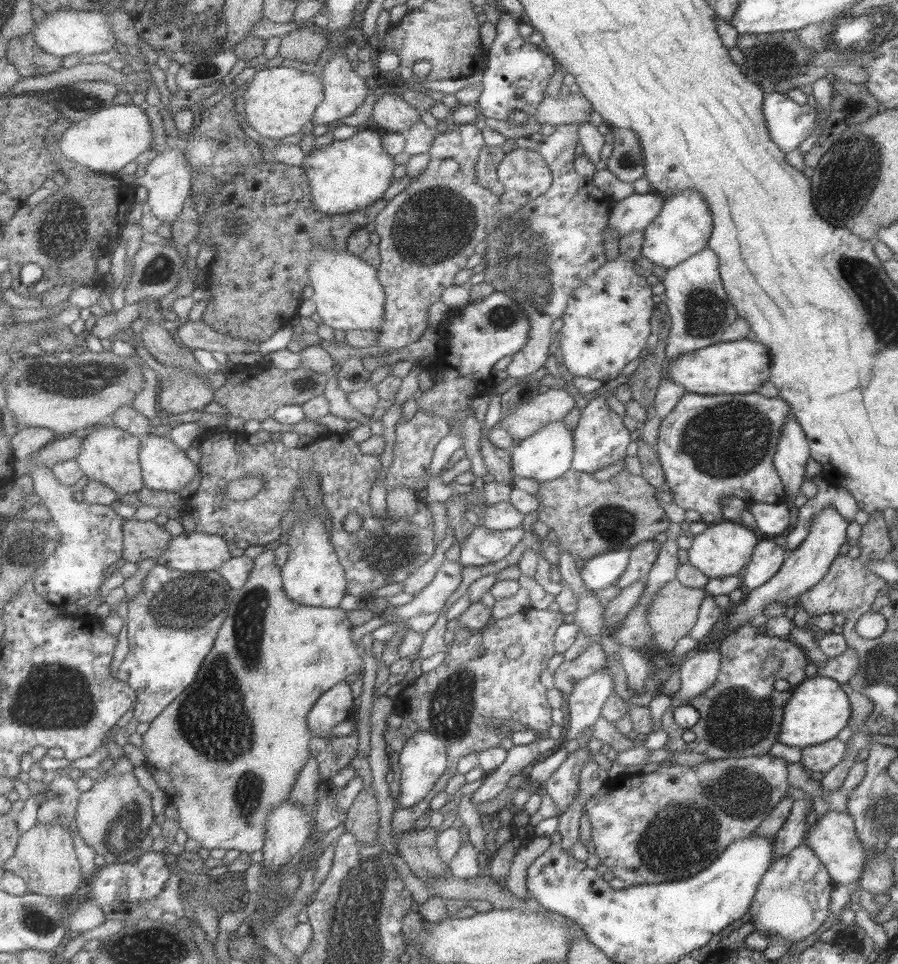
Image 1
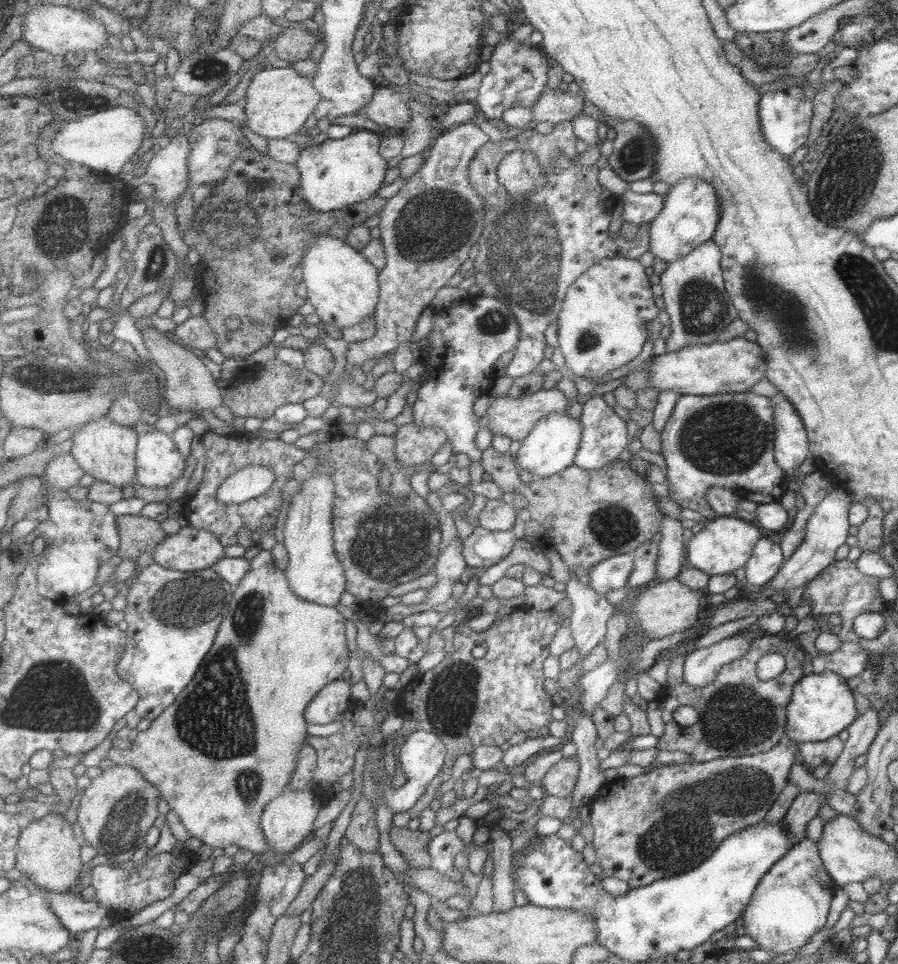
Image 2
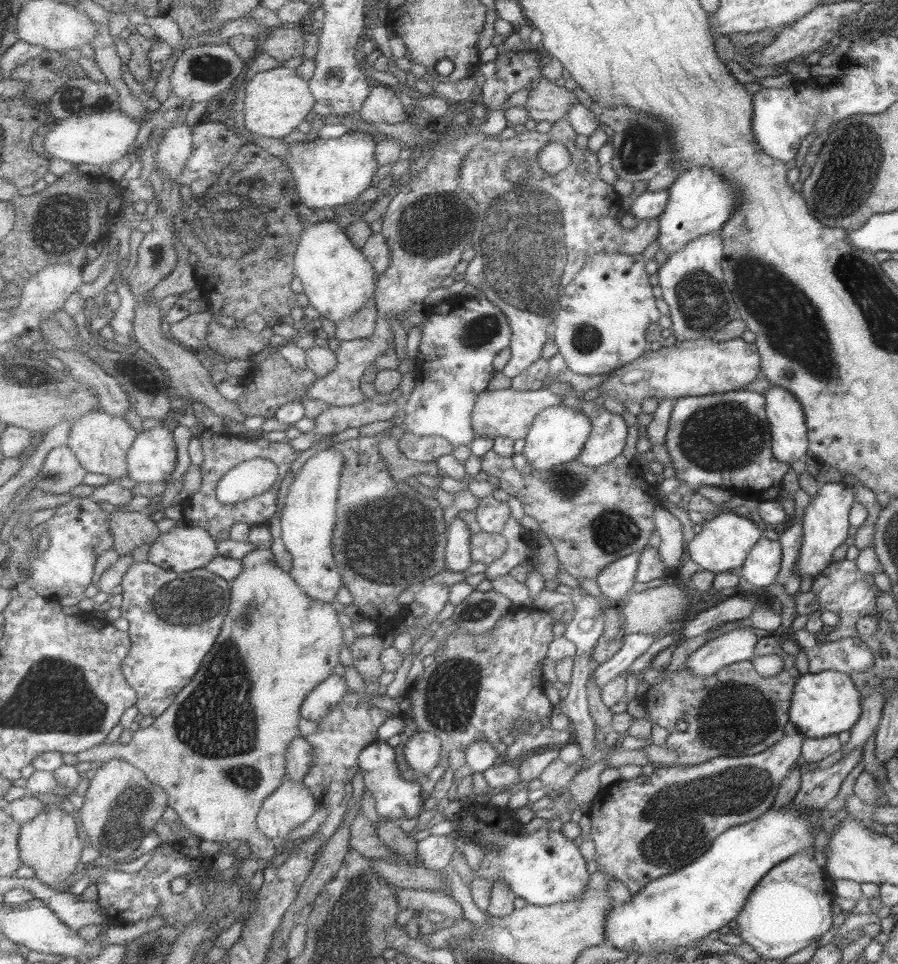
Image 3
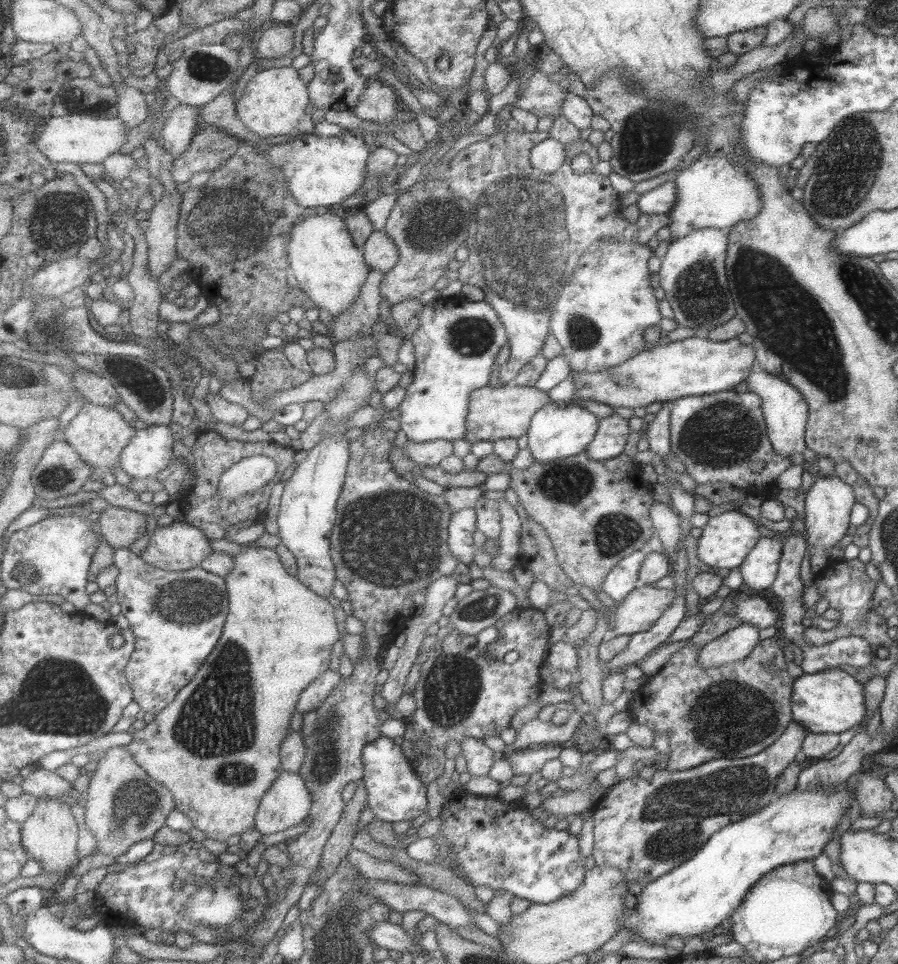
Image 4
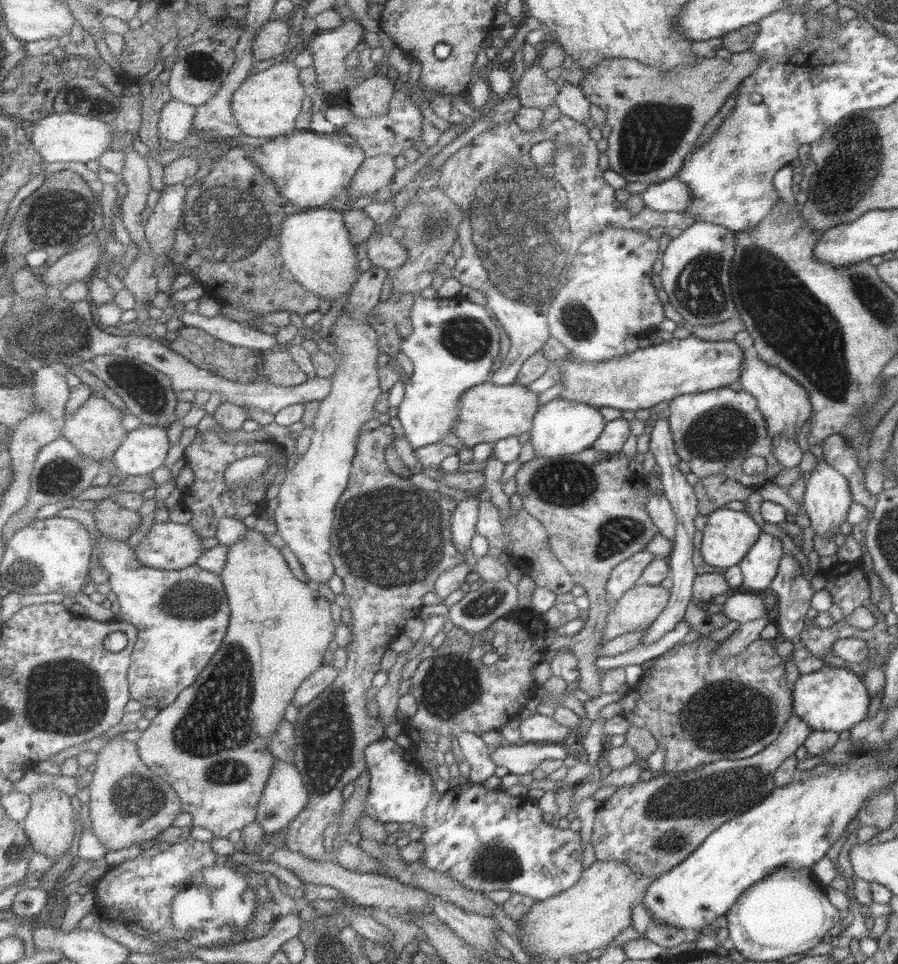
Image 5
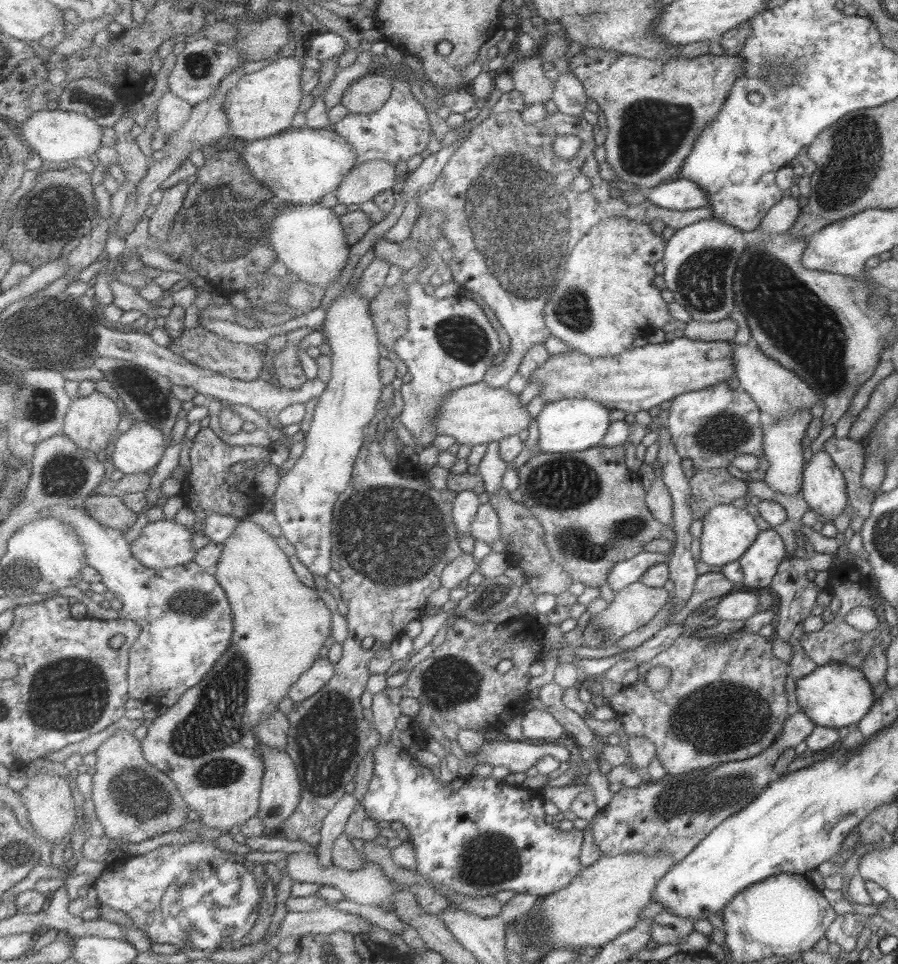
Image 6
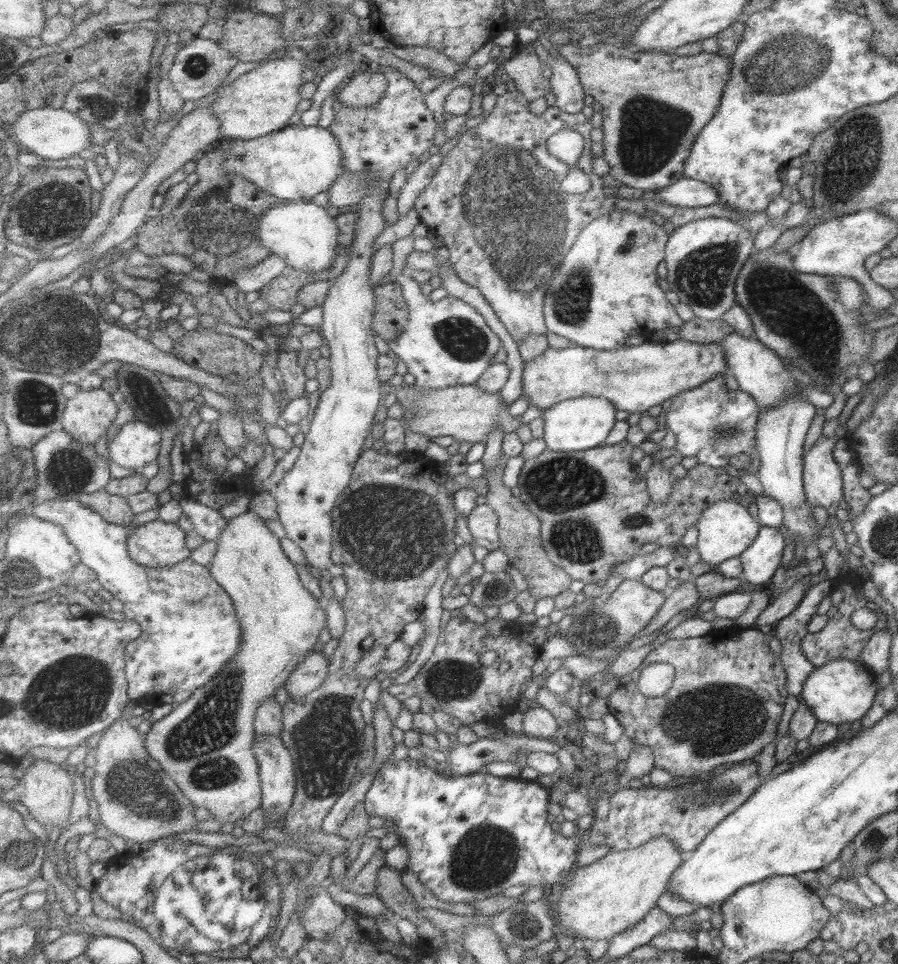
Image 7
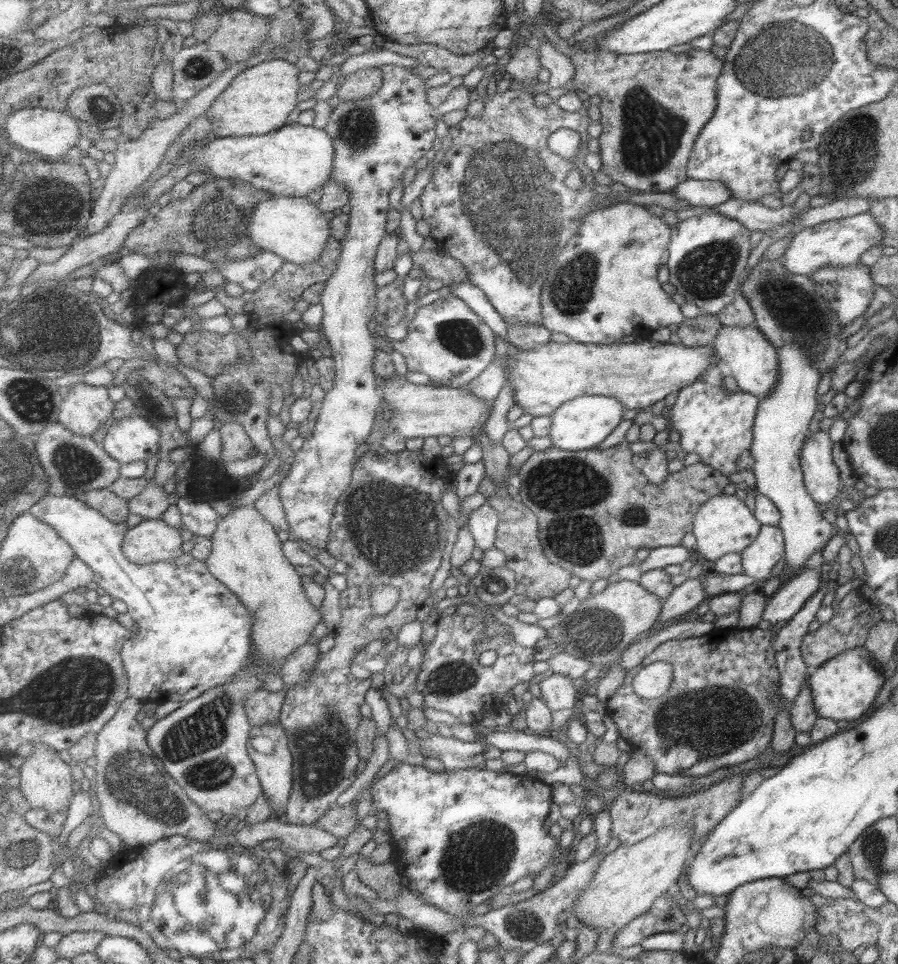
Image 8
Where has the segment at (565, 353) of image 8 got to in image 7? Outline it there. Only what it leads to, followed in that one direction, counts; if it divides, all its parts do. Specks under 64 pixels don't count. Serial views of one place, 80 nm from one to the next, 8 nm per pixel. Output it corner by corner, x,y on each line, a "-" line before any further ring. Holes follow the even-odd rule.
683,339
674,341
643,341
641,344
623,345
617,350
595,350
581,348
570,344
563,349
546,348
546,352
524,365
522,370
522,394
528,398
528,404
543,410
562,400
581,396
598,396
610,402
616,410
628,413
641,413
651,406
661,404
663,400
671,398
701,386
706,380
711,380
718,374
727,375
727,363
723,348
719,343
690,343

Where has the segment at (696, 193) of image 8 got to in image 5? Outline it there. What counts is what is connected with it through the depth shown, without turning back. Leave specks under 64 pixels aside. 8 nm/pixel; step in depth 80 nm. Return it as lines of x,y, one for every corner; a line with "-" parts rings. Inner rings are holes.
676,177
659,184
649,185
640,193
640,196
643,207
659,213
679,213
691,204
691,195
687,191
687,185
681,183

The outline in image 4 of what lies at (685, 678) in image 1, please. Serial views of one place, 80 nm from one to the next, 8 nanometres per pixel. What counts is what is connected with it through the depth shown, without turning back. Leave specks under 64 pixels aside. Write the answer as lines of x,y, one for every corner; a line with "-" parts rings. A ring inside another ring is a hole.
741,623
724,634
703,645
697,654
697,661
701,668
719,667
743,659
749,655
753,646
758,643
757,631
747,623

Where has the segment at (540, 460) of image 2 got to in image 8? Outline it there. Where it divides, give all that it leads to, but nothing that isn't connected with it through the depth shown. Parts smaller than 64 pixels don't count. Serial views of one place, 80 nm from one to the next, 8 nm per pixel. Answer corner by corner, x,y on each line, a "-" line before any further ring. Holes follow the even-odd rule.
581,395
566,400
553,414
548,437
551,447
568,451
587,450
596,447
620,423
622,404
610,396

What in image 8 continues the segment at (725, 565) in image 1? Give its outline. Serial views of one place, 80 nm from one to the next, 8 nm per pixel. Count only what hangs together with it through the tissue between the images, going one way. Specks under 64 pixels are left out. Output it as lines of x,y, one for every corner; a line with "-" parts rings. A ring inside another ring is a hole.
719,494
708,498
693,515
692,534
696,538
694,546
705,560
713,562
730,552
740,553
758,535
759,521
747,509
743,501
735,495

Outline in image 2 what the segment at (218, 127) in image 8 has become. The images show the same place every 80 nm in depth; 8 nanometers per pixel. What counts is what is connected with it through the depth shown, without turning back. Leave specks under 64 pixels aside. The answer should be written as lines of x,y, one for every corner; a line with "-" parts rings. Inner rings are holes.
268,67
257,72
251,79
247,96
242,103
251,131
265,139
289,138
298,134
313,121
315,110
322,102
314,79
303,76
296,68

